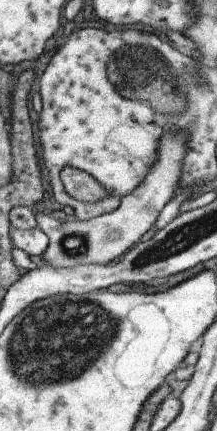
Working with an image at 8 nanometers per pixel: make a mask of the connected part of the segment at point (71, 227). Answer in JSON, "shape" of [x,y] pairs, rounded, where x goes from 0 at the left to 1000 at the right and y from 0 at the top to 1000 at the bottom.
{"shape":[[[825,304],[797,313],[770,306],[733,332],[728,367],[668,415],[604,448],[567,455],[548,480],[498,497],[415,510],[281,517],[226,499],[171,494],[152,480],[171,527],[221,550],[221,575],[198,589],[203,610],[249,622],[341,622],[359,615],[493,615],[548,603],[558,592],[585,587],[696,527],[710,527],[733,494],[806,452],[857,357],[862,325],[866,309],[843,311]]]}

